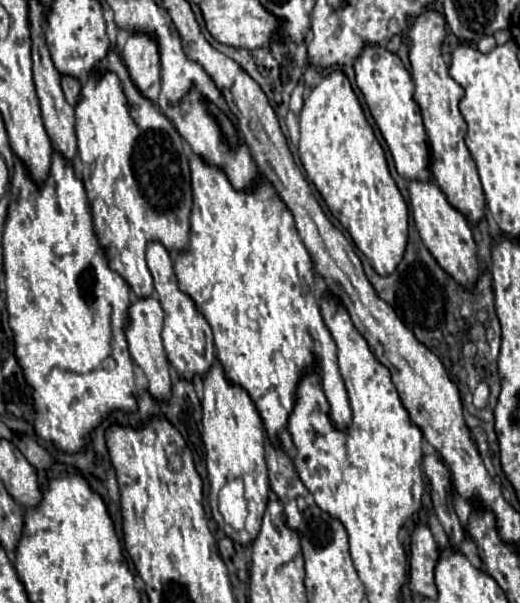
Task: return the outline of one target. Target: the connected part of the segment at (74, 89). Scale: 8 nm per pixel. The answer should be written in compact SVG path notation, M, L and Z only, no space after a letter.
M61 76L61 86L63 86L65 100L71 106L77 106L77 100L81 100L81 82L71 76Z

